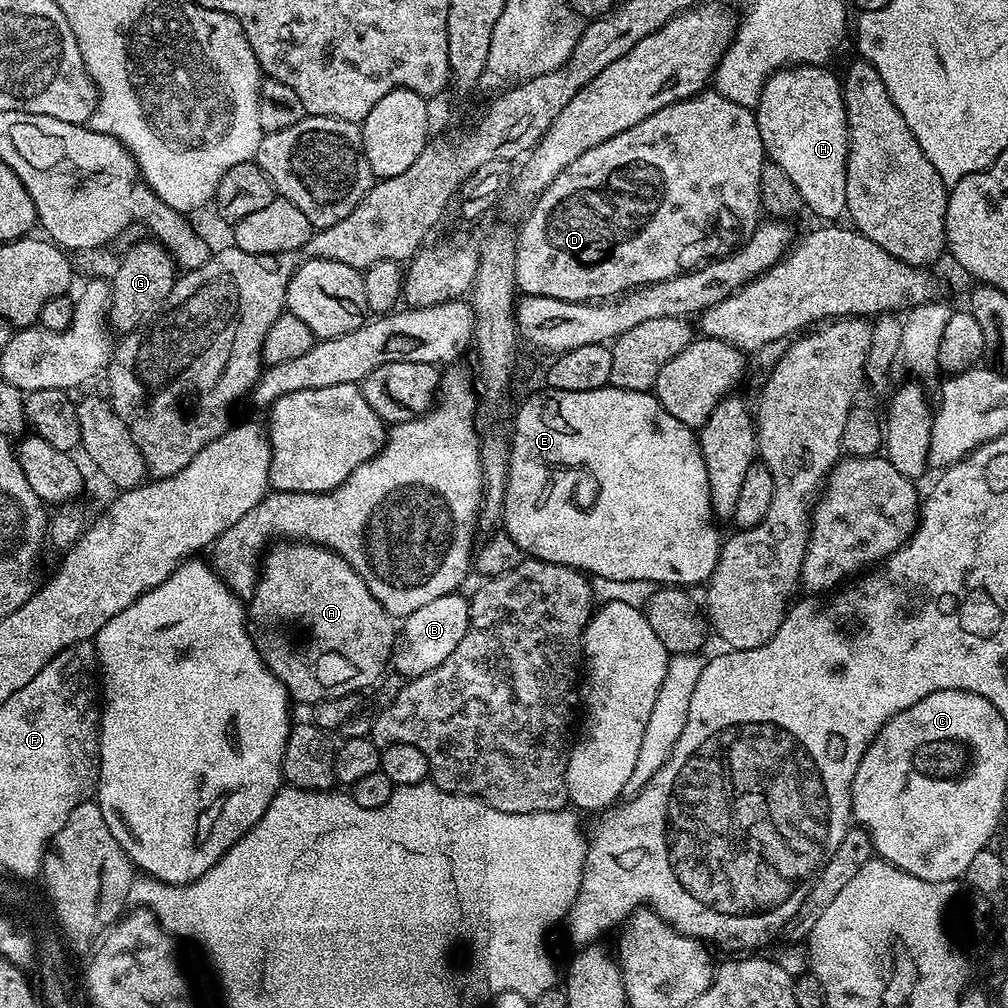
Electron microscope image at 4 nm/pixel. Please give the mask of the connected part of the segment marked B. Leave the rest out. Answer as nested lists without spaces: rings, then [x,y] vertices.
[[[454,591],[442,598],[434,598],[434,602],[414,610],[414,614],[403,617],[390,664],[393,669],[396,667],[404,678],[426,674],[442,666],[442,662],[446,662],[446,658],[454,654],[454,646],[462,642],[470,622],[469,601],[465,597],[463,600],[460,595],[459,591]]]

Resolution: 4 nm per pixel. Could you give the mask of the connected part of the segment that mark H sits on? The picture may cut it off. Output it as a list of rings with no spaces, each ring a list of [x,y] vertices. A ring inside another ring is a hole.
[[[798,64],[795,66],[781,66],[773,72],[762,86],[760,100],[756,103],[755,113],[758,122],[758,134],[762,134],[762,146],[764,147],[767,159],[777,164],[789,176],[790,182],[798,190],[800,199],[805,209],[809,208],[816,216],[821,216],[821,221],[836,222],[839,216],[843,217],[846,212],[846,166],[848,165],[848,119],[846,118],[846,106],[844,105],[844,89],[839,75],[827,72],[827,67],[819,64]]]

